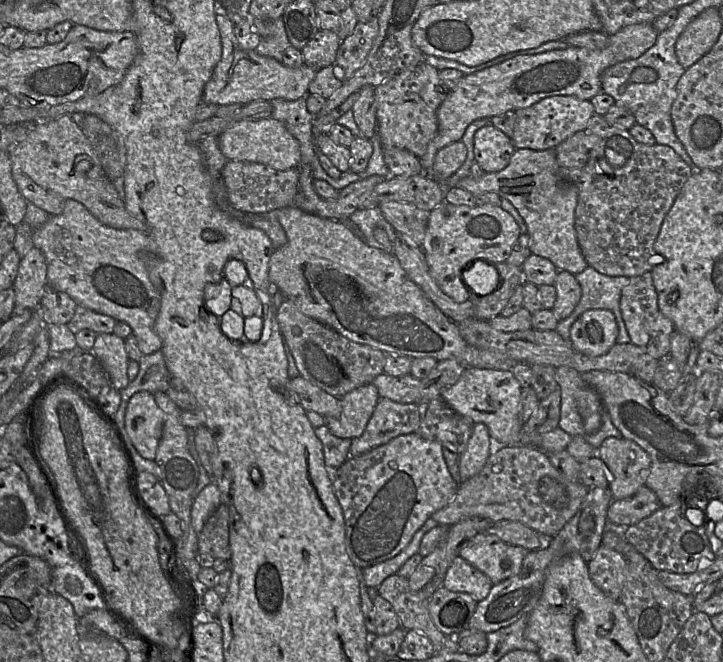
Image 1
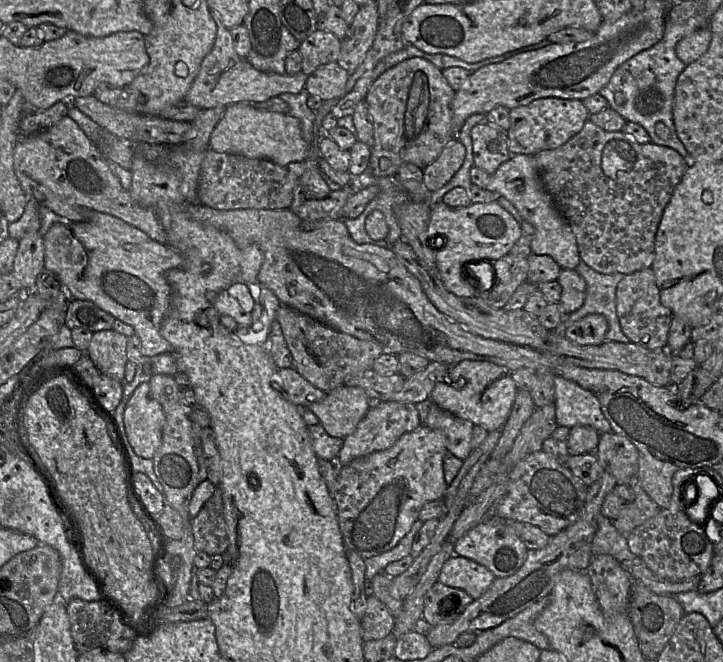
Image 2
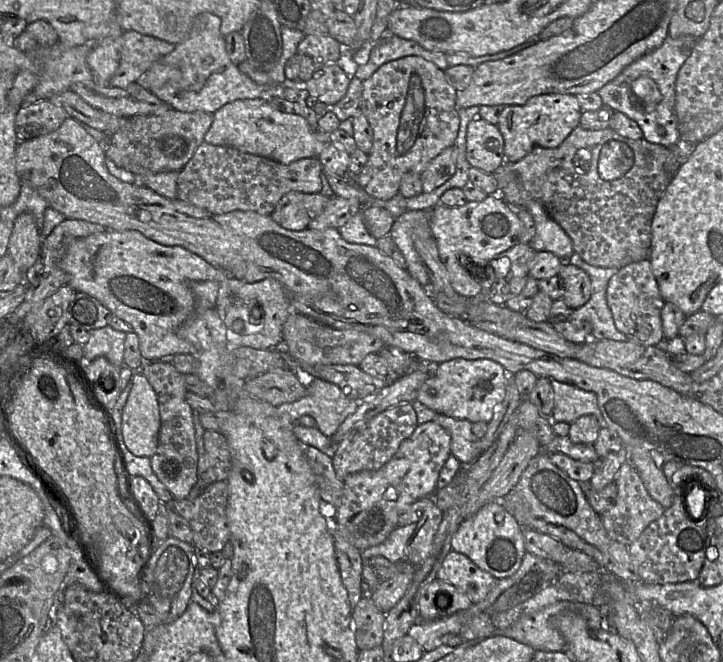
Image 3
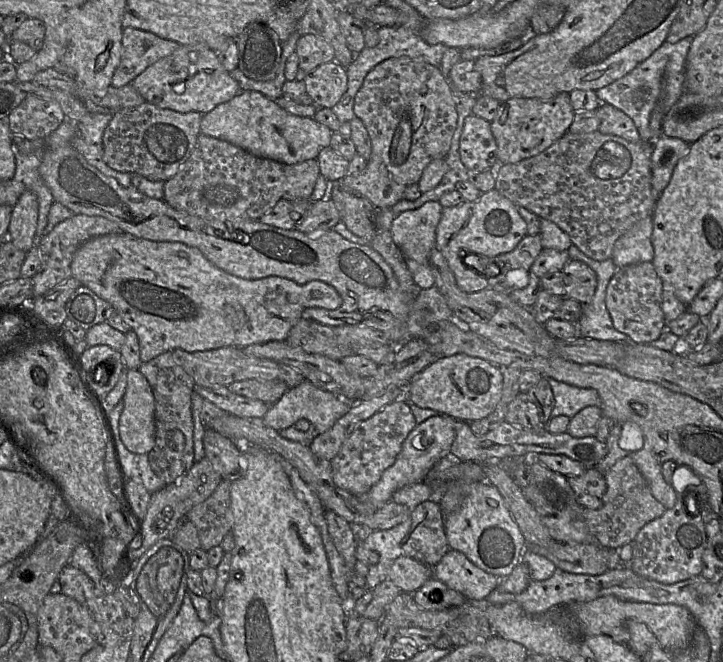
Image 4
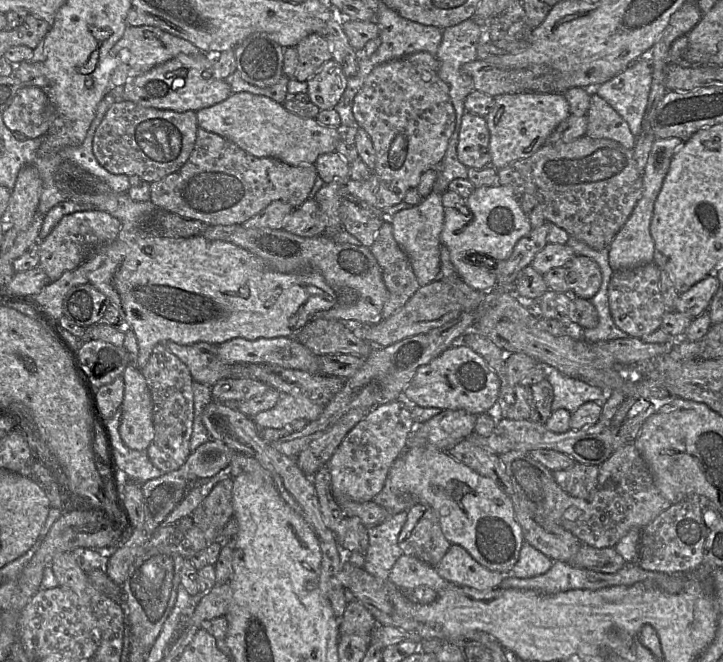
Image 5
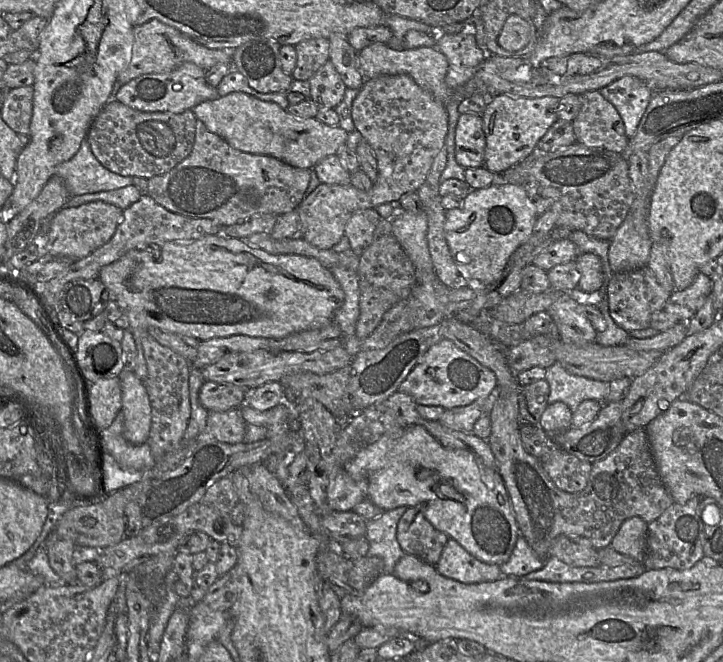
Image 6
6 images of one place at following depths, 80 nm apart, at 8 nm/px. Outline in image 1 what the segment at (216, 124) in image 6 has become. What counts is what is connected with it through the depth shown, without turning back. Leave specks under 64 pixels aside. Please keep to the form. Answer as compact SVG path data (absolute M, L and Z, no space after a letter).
M271 117L244 119L233 124L218 137L218 145L228 160L264 164L280 171L298 167L301 163L299 142L282 122Z

